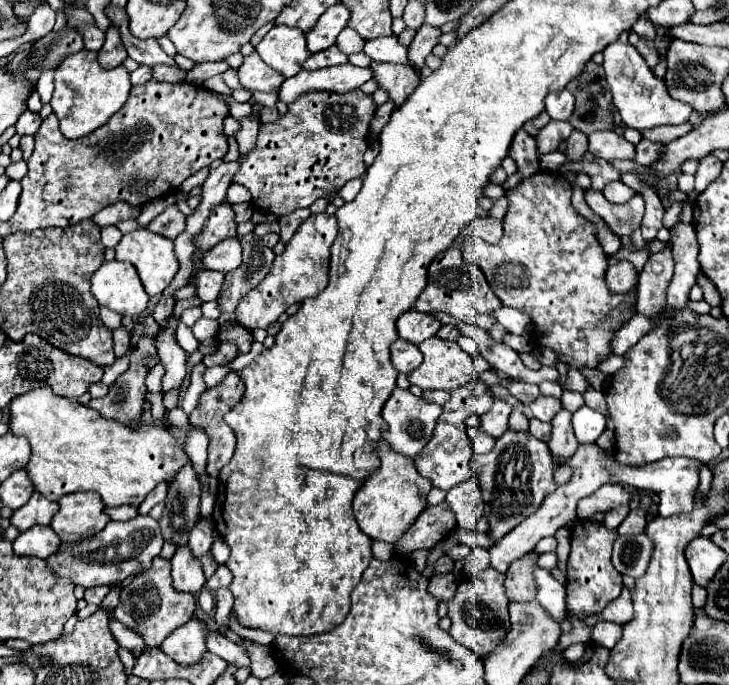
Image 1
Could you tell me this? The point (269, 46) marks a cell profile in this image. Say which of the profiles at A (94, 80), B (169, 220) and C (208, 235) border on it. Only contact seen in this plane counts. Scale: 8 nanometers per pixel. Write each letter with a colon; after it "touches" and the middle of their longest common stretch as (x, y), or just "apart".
A: apart
B: apart
C: apart

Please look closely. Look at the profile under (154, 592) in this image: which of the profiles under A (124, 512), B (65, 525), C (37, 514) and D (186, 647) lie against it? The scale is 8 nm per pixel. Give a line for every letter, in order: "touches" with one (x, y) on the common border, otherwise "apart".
A: apart
B: apart
C: apart
D: touches (174, 630)

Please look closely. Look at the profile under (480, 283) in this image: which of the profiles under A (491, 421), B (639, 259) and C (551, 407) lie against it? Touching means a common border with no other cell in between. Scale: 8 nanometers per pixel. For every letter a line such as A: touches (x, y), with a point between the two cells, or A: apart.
A: apart
B: apart
C: apart

